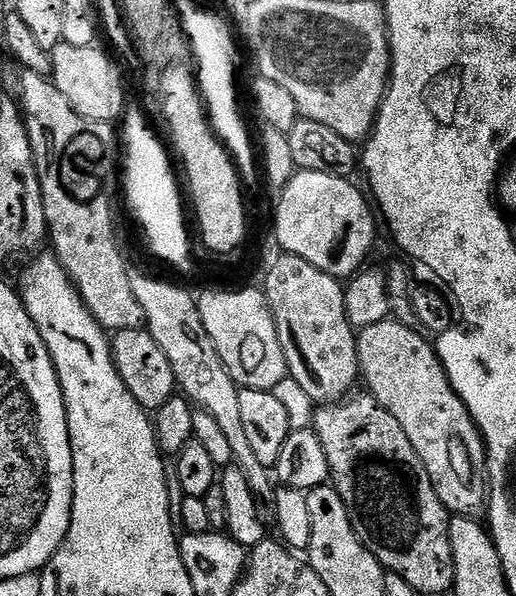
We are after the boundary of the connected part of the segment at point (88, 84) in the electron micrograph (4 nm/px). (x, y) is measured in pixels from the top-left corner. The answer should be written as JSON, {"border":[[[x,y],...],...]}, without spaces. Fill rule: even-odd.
{"border":[[[61,41],[51,51],[51,81],[57,85],[59,92],[63,92],[63,96],[67,96],[67,104],[71,104],[71,108],[79,117],[85,119],[86,123],[108,122],[113,124],[116,123],[116,118],[118,121],[127,109],[125,82],[121,79],[120,68],[103,51],[97,49],[96,45],[87,48],[75,48],[75,44]]]}

